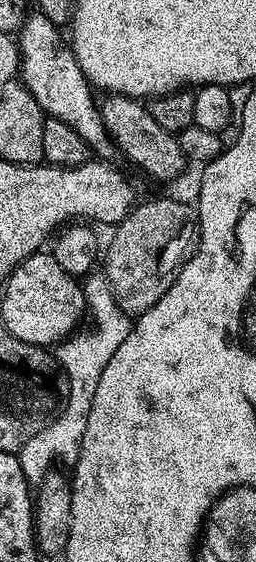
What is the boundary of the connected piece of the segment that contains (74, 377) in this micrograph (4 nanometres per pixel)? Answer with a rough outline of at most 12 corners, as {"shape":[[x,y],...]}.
{"shape":[[105,277],[82,286],[90,330],[56,346],[66,406],[17,453],[27,482],[82,444],[92,396],[131,315]]}

